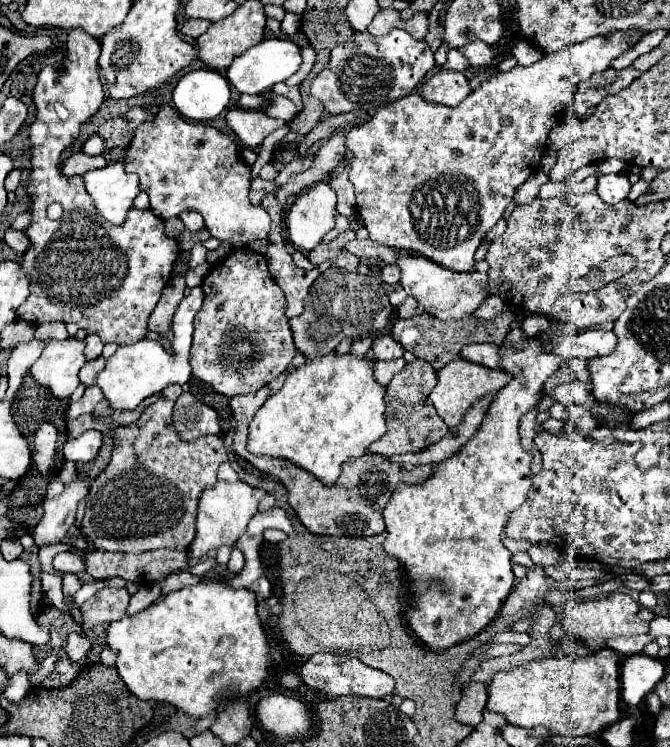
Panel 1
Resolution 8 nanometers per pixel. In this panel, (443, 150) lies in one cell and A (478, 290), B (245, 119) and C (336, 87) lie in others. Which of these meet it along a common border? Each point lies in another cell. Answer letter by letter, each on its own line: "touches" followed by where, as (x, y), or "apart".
A: touches (436, 262)
B: apart
C: touches (394, 100)

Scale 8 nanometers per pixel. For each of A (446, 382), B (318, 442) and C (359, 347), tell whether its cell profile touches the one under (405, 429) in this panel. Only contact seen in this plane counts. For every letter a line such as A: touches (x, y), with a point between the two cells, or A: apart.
A: touches (433, 403)
B: touches (384, 420)
C: apart

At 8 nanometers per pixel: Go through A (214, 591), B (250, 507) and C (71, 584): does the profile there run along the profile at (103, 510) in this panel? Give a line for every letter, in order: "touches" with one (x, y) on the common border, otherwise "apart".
A: apart
B: touches (198, 512)
C: apart

